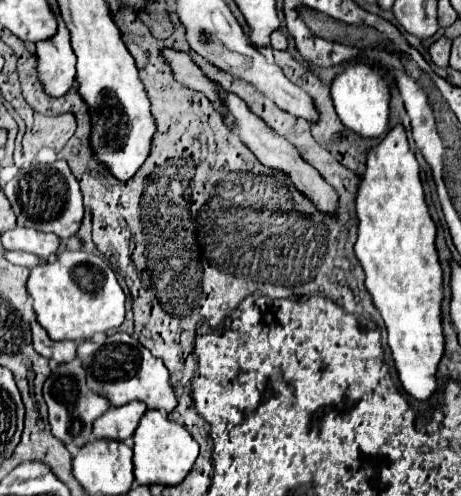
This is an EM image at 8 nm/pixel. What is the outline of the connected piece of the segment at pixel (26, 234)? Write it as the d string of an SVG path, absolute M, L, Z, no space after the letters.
M15 226L13 230L7 230L1 234L3 248L7 250L25 250L37 256L49 256L55 254L59 248L59 238L53 234L37 232L33 228L21 228Z

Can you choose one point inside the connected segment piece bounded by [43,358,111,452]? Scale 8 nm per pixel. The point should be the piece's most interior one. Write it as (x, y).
(72, 406)

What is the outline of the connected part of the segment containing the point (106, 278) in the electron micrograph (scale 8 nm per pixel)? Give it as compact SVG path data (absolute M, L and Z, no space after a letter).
M61 252L53 264L39 264L31 270L27 280L27 292L33 298L33 310L39 324L47 330L53 340L89 340L97 332L119 328L125 320L125 294L115 278L115 272L105 258L87 252Z

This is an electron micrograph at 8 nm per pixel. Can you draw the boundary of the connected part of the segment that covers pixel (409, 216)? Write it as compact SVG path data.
M403 126L393 128L383 142L367 154L367 168L359 184L357 194L357 218L359 218L359 238L355 244L355 254L365 270L365 286L373 296L377 310L385 320L389 334L391 356L399 374L403 390L419 400L427 402L437 390L437 366L445 352L445 338L441 326L441 304L443 304L443 270L439 264L439 252L435 248L437 228L431 220L423 184L419 178L419 164L409 148Z

